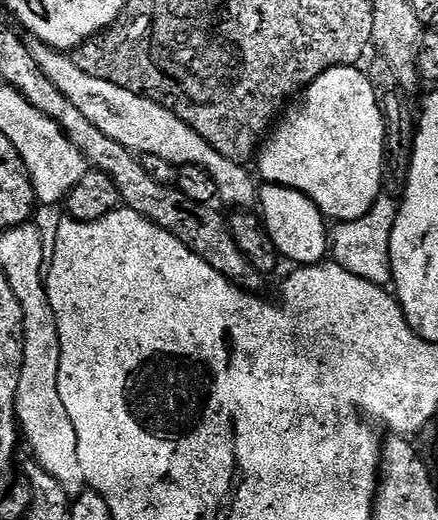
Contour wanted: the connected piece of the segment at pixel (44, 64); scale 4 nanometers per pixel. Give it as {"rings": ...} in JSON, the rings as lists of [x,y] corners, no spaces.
{"rings":[[[34,43],[31,51],[43,74],[47,74],[47,78],[55,82],[55,86],[59,86],[59,90],[67,94],[67,99],[84,114],[87,122],[103,130],[107,138],[115,138],[119,146],[129,149],[134,154],[155,154],[158,158],[167,158],[167,162],[178,166],[190,164],[207,170],[207,174],[215,178],[220,203],[230,204],[230,209],[249,210],[258,203],[258,177],[252,171],[249,173],[245,169],[248,167],[242,161],[223,158],[219,150],[210,146],[194,128],[187,126],[187,122],[183,122],[170,108],[164,108],[162,104],[156,104],[154,100],[135,94],[131,90],[123,90],[123,86],[115,86],[115,82],[107,82],[103,78],[95,78],[79,70],[72,55],[51,48],[47,44]]]}

